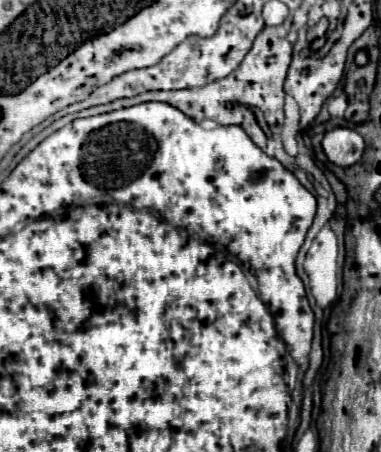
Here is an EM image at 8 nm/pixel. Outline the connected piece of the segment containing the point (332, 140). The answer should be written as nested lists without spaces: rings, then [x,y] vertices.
[[[336,127],[328,131],[322,139],[326,157],[340,167],[350,167],[362,159],[364,139],[358,131],[348,127]]]

